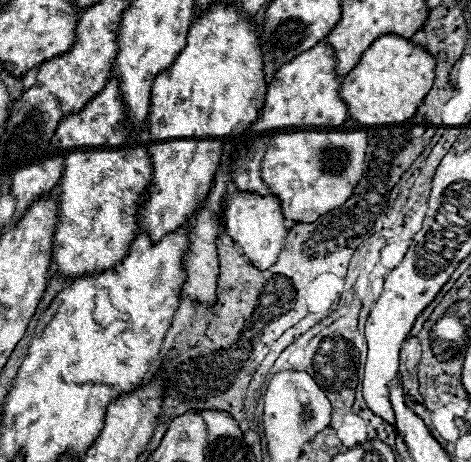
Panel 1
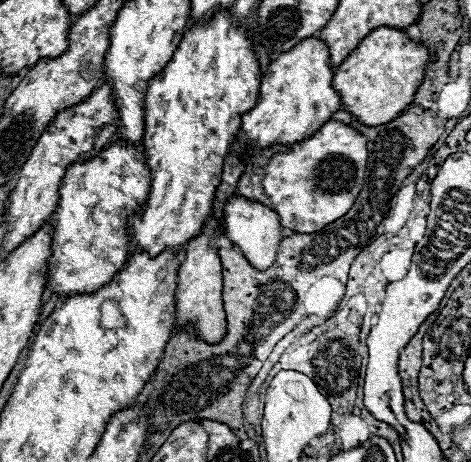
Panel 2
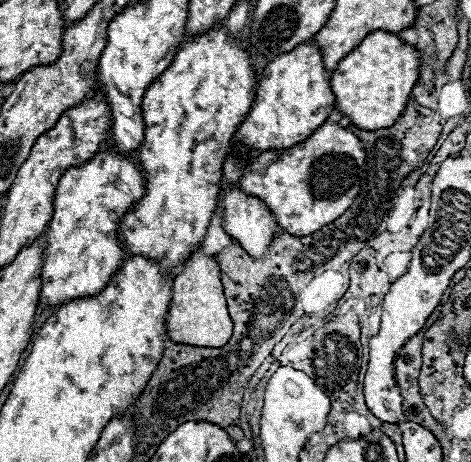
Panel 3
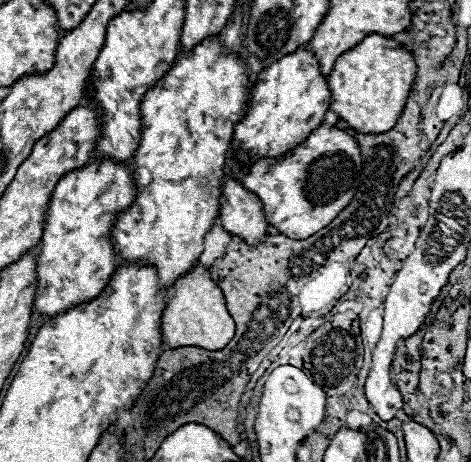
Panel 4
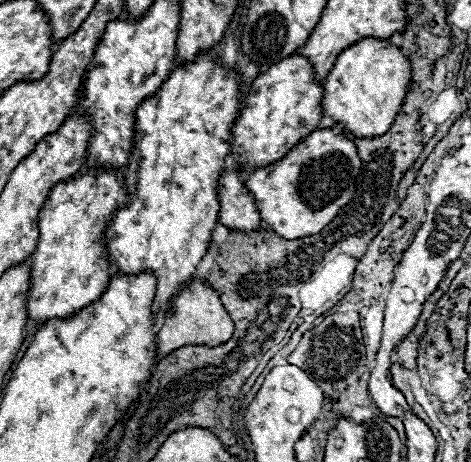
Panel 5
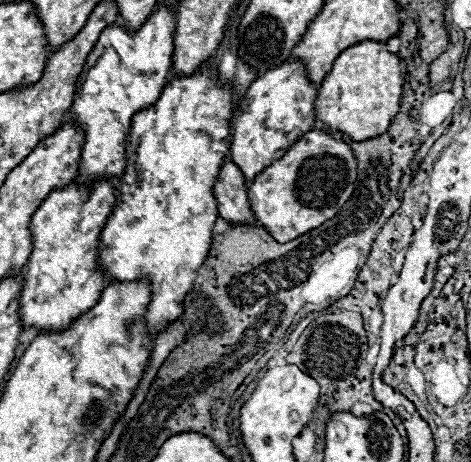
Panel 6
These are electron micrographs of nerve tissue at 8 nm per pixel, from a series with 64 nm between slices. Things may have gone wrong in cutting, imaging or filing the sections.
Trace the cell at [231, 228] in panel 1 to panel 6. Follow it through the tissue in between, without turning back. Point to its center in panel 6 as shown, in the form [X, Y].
[231, 190]

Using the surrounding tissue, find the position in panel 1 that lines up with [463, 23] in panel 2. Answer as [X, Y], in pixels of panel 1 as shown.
[465, 34]

